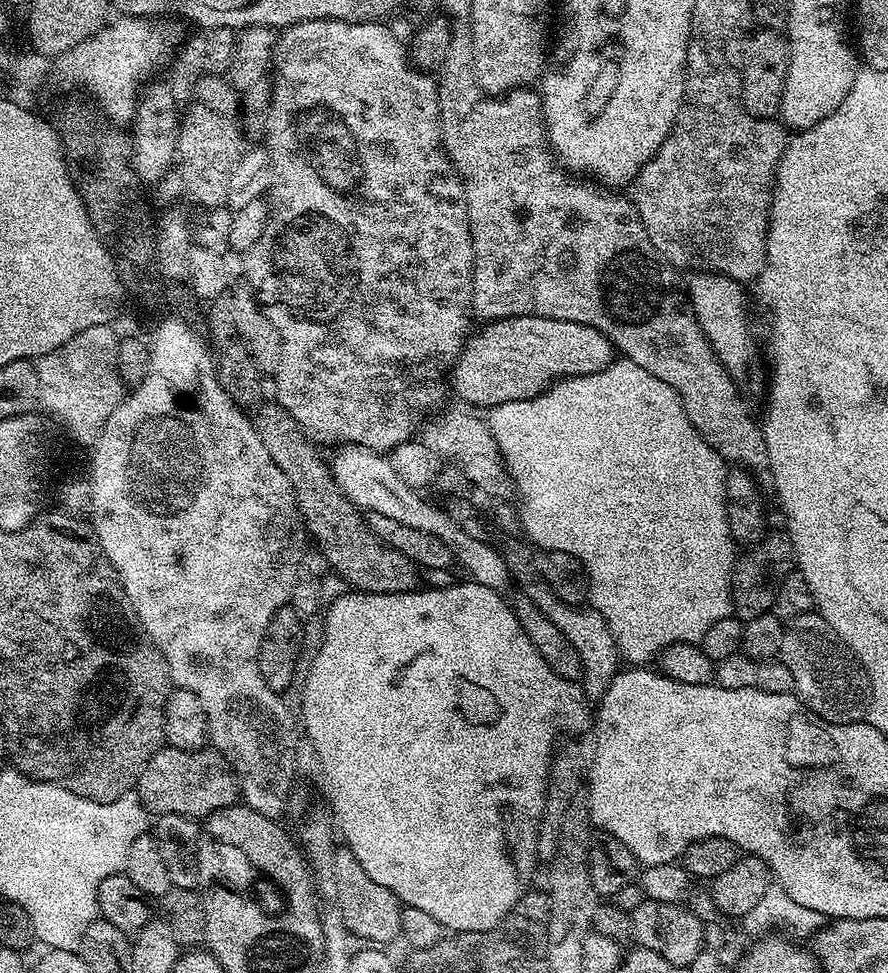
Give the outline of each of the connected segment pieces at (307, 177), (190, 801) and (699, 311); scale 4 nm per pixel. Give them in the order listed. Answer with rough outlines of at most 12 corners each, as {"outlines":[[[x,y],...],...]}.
{"outlines":[[[283,29],[243,260],[309,437],[388,454],[474,320],[431,75]],[[218,749],[156,752],[138,781],[157,817],[194,821],[241,799]],[[697,272],[688,301],[724,369],[749,397],[766,392],[745,285]]]}

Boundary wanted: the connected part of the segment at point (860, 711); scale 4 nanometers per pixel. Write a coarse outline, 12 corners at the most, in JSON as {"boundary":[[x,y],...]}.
{"boundary":[[819,612],[785,627],[779,659],[828,724],[858,724],[866,670]]}

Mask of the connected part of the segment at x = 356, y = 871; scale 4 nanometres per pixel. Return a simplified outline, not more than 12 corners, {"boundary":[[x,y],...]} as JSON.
{"boundary":[[347,846],[332,855],[334,906],[360,942],[399,941],[402,905]]}

